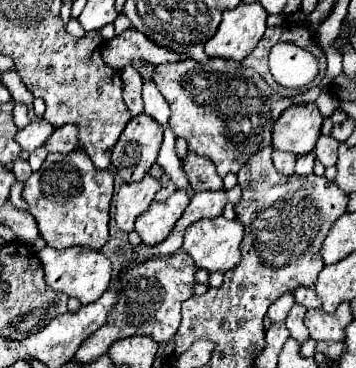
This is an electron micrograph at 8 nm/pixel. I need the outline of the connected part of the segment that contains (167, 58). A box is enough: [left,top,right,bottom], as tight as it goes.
[101,26,183,70]

